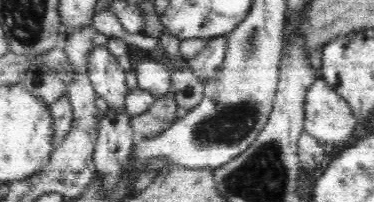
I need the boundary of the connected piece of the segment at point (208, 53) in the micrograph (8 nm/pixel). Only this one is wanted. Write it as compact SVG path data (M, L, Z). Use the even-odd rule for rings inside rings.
M215 37L207 43L207 47L192 59L188 60L190 70L206 84L219 71L226 57L228 37Z

